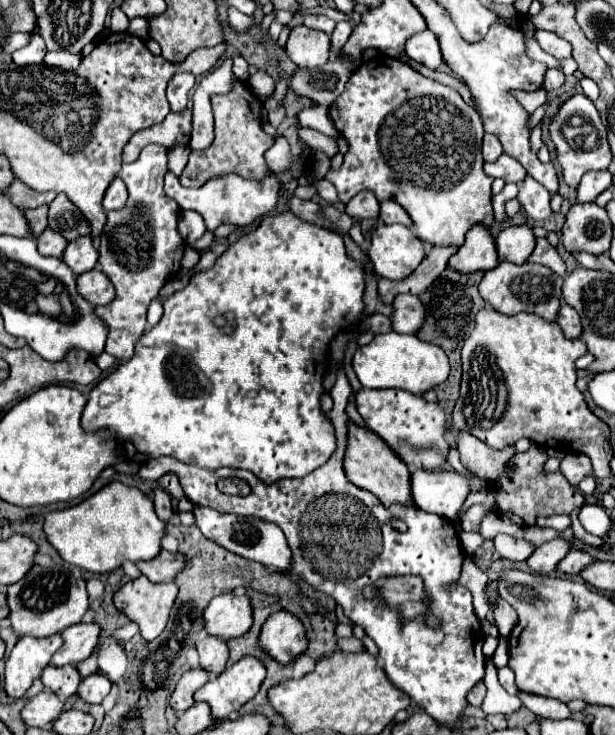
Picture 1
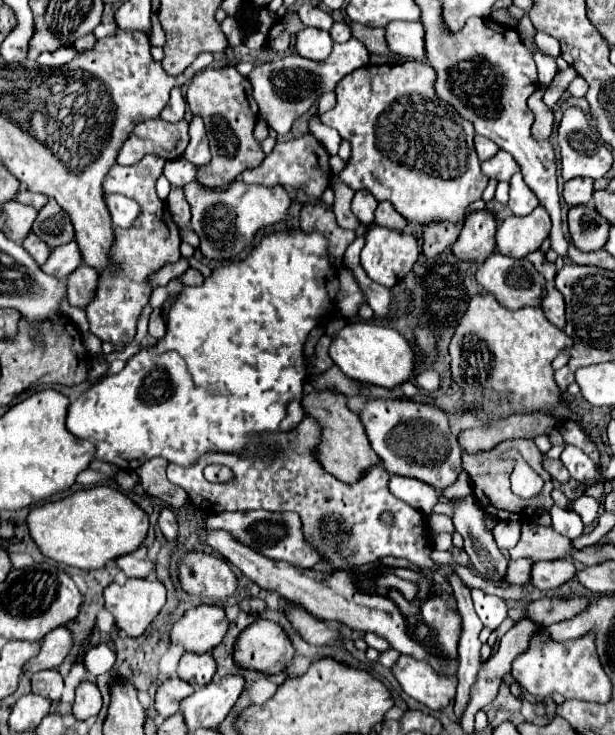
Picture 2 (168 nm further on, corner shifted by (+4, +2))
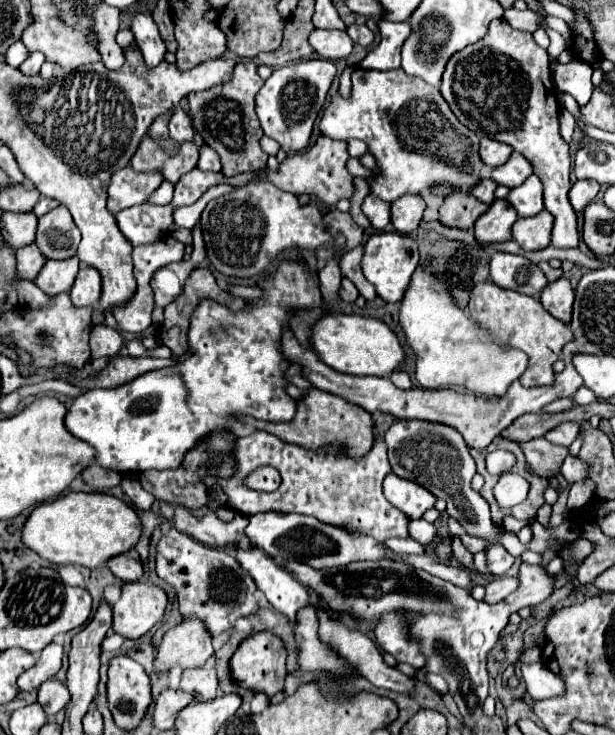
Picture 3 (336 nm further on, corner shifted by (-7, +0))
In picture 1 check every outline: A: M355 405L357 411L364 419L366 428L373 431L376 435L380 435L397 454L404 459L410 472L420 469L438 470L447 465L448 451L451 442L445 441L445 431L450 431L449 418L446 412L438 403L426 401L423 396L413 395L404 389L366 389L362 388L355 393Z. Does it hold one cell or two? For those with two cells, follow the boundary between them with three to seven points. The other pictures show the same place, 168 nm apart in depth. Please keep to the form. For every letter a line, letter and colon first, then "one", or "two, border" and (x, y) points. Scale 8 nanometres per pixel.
A: one

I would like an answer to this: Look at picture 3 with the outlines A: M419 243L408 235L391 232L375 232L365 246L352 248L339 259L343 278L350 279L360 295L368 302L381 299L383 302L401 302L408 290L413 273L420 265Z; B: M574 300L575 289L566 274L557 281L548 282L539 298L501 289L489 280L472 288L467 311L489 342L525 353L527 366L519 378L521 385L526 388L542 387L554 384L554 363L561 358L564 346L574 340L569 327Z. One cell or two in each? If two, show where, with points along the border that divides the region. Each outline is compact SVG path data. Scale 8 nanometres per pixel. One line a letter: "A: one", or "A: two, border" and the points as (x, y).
A: two, border (364, 246), (360, 259), (361, 271), (375, 289), (379, 298)
B: two, border (539, 298), (538, 300), (546, 310), (568, 324)

